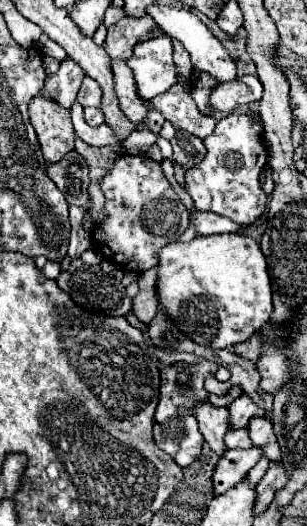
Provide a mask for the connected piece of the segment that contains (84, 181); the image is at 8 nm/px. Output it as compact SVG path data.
M71 150L59 164L47 166L47 176L55 182L55 186L63 192L69 206L81 206L85 210L91 208L89 202L89 170L85 158Z

